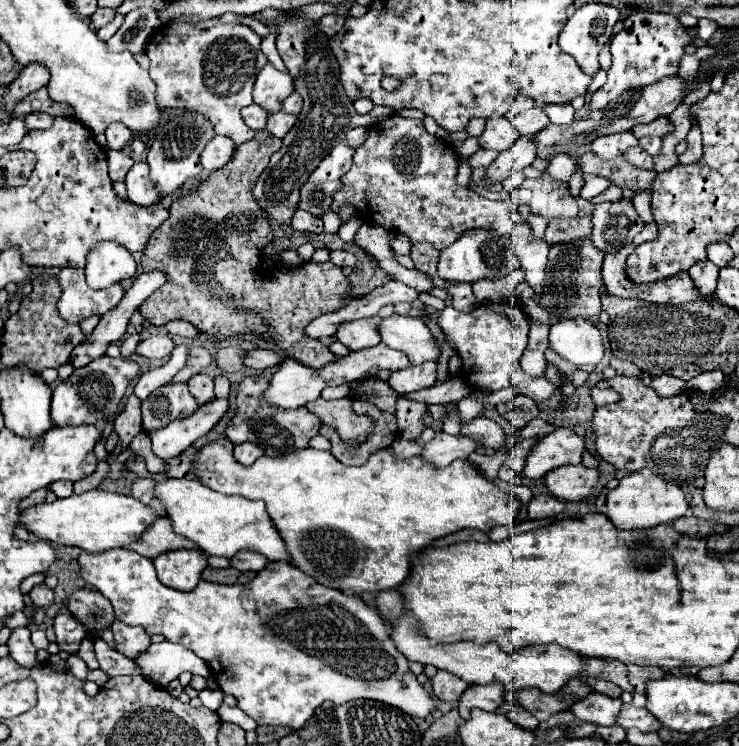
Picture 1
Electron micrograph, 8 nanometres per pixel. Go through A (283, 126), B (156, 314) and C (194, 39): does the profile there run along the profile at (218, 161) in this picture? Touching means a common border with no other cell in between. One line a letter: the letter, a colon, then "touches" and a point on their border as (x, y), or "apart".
A: apart
B: touches (226, 164)
C: touches (228, 137)

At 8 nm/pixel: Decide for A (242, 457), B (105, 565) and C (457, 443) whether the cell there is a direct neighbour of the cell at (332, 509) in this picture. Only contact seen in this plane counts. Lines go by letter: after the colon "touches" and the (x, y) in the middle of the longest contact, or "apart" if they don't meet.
A: touches (241, 463)
B: touches (321, 583)
C: touches (441, 467)

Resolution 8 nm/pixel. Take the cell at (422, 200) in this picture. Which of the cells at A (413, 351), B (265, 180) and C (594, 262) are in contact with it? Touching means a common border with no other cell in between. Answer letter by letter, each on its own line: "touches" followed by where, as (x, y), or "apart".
A: apart
B: touches (380, 122)
C: touches (545, 274)

